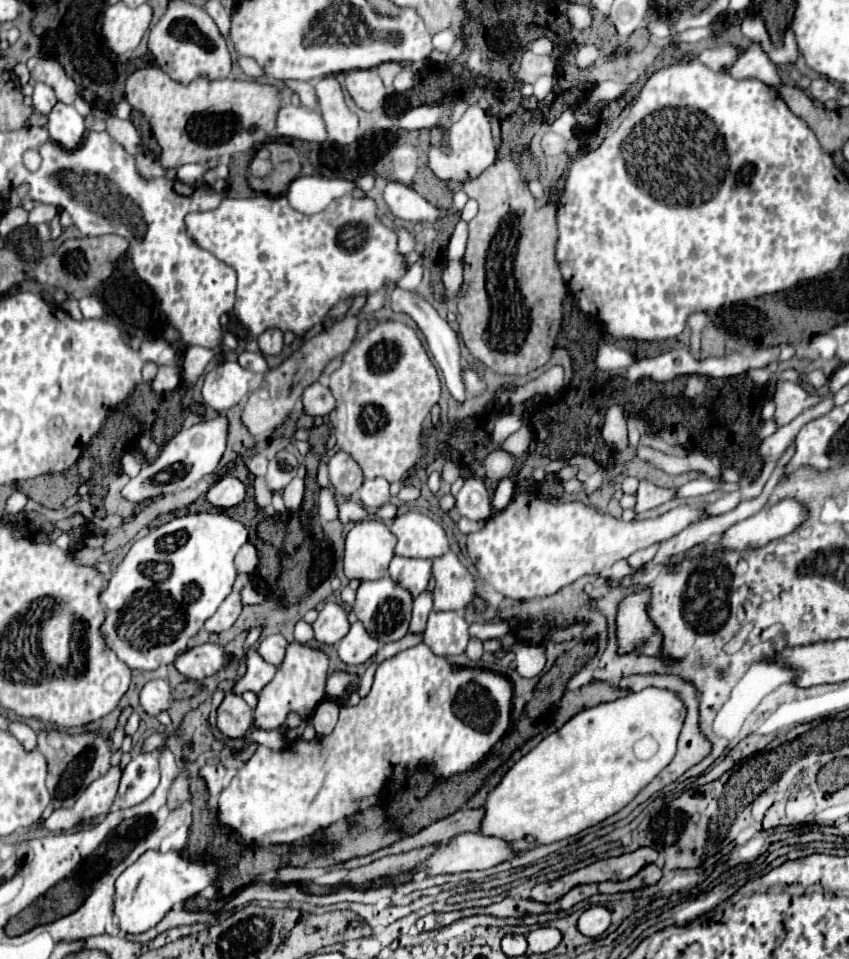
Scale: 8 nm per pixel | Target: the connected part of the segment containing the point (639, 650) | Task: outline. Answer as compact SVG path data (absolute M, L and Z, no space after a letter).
M643 589L637 593L629 593L625 595L619 603L617 603L617 617L615 617L615 633L617 633L617 653L619 655L627 655L627 653L637 653L637 655L645 655L645 657L661 657L663 661L669 661L667 657L663 657L661 649L663 649L663 633L659 631L659 627L649 619L649 599L651 599L651 591Z

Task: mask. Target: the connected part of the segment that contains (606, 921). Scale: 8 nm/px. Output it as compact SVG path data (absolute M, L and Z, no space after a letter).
M589 907L579 917L579 931L587 937L603 935L611 925L611 911L605 907Z

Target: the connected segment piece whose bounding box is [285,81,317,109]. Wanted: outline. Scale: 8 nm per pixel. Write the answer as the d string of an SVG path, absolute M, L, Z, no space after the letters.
M285 81L285 85L299 95L301 103L309 109L317 109L317 101L315 101L315 91L311 87L311 83L305 83L305 81Z

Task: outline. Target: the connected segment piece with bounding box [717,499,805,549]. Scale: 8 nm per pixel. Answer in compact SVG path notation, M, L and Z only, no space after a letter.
M785 499L767 511L755 513L753 517L729 527L717 547L725 549L747 549L759 547L767 541L779 539L791 533L805 519L805 507L795 499Z

